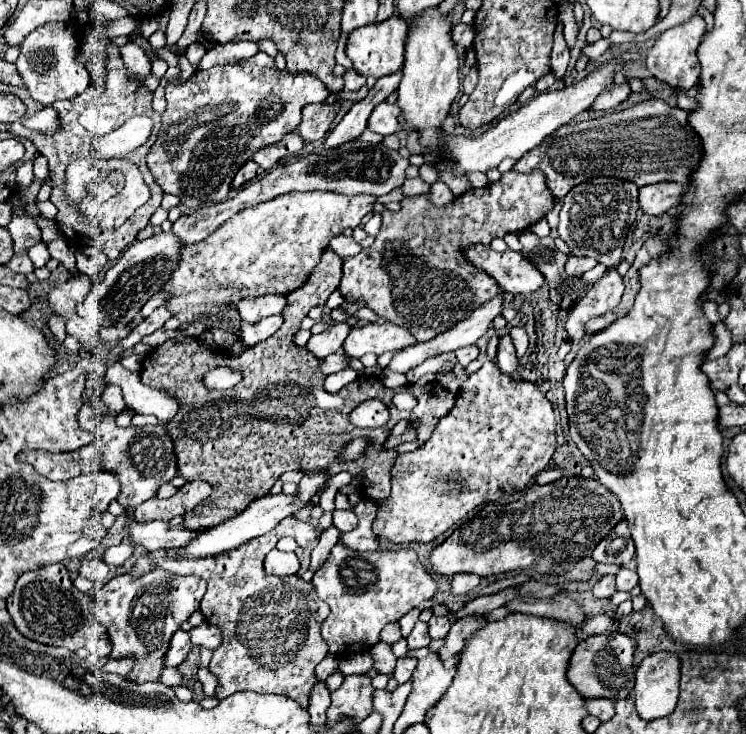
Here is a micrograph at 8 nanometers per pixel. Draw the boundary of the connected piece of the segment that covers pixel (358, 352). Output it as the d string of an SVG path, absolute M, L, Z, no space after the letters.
M379 322L353 328L343 346L349 356L361 358L367 352L381 356L383 352L403 350L413 344L417 344L417 340L411 332L407 332L407 328L395 326L391 322Z

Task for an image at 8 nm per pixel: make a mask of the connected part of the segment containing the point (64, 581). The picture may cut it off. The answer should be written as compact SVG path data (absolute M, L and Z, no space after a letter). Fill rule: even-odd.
M49 564L31 572L25 572L7 600L7 610L13 618L15 628L29 640L43 642L47 646L63 646L69 650L79 650L93 636L91 632L91 596L79 592L69 578L67 568L59 564Z

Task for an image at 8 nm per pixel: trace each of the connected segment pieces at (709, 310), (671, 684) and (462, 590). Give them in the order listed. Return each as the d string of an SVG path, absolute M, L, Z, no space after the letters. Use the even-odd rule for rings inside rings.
M703 300L703 302L701 302L701 308L703 308L705 318L707 318L711 324L717 324L717 322L719 322L719 314L717 314L717 302Z
M655 652L635 672L635 706L641 718L663 718L675 710L679 696L679 656Z
M463 574L463 576L453 576L451 578L451 594L455 596L467 596L469 592L473 592L479 586L481 578L479 576L471 576L471 574Z

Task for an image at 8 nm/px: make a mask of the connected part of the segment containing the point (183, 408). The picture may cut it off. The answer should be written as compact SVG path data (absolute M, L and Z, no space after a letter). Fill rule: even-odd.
M327 248L311 280L287 296L287 304L281 312L281 328L265 342L247 348L239 358L223 356L227 354L223 350L217 352L215 358L215 352L205 348L201 348L201 354L193 354L197 342L187 338L183 343L165 341L143 362L141 382L167 392L179 402L177 416L163 424L175 446L177 472L183 472L185 480L207 480L213 484L211 498L195 507L191 516L183 518L185 528L203 530L237 516L251 500L267 494L285 470L327 470L329 476L341 470L363 474L363 488L370 486L370 492L362 492L365 497L383 502L389 496L389 472L397 452L383 448L385 436L379 436L375 442L373 430L359 430L349 424L349 412L367 400L367 396L383 396L383 402L391 408L391 390L385 388L377 376L363 376L341 392L327 394L319 382L313 382L315 374L319 376L321 372L319 360L311 356L307 348L297 348L291 342L307 312L313 306L323 306L329 294L337 290L341 282L341 262L343 260ZM221 366L239 370L243 376L241 382L229 390L207 388L203 384L205 372ZM359 436L369 440L369 448L359 460L341 462L339 456L347 442Z

